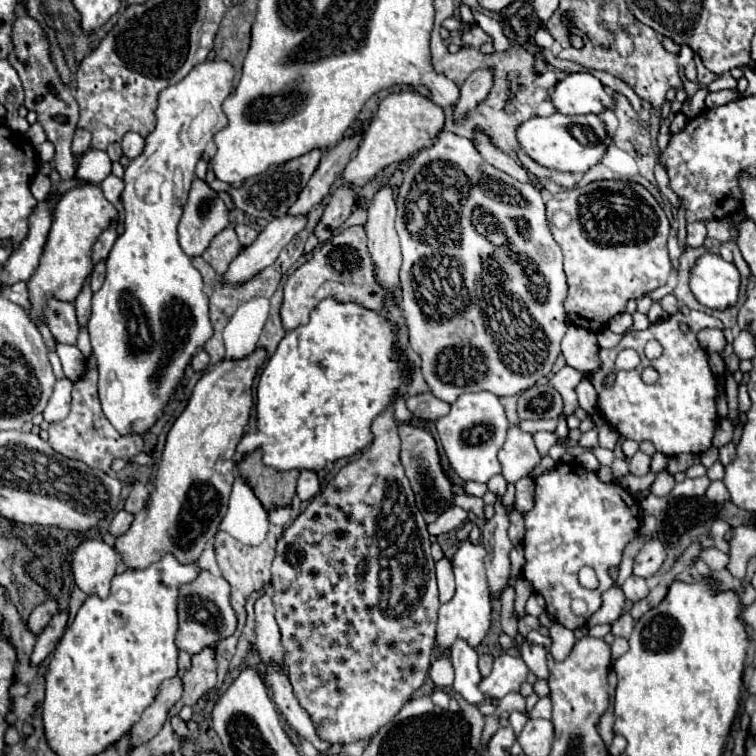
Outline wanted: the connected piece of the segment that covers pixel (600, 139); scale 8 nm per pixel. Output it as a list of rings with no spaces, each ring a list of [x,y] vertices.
[[[554,113],[550,117],[532,117],[526,123],[520,123],[516,129],[516,139],[520,147],[534,159],[538,165],[556,169],[584,173],[602,159],[606,151],[604,139],[606,131],[602,121],[596,115],[562,115]]]

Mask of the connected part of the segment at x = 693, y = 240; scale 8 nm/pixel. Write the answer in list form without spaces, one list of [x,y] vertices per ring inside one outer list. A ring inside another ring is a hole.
[[[688,223],[686,225],[686,243],[690,247],[698,247],[704,243],[704,237],[706,237],[706,227],[704,223]]]

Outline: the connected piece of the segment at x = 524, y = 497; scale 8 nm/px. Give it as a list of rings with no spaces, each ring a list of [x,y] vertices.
[[[523,477],[515,484],[515,507],[522,514],[526,514],[534,506],[534,482]]]

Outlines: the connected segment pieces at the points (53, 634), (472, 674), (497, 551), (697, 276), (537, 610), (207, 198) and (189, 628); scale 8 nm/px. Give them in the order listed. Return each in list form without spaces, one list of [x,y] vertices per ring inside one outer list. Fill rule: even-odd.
[[[58,611],[52,617],[52,621],[38,633],[34,653],[32,653],[32,665],[42,663],[54,651],[58,639],[62,637],[62,633],[66,629],[66,623],[68,623],[68,611]]]
[[[456,639],[456,643],[450,649],[450,659],[456,671],[454,689],[472,705],[480,703],[484,695],[478,689],[480,671],[478,671],[478,653],[474,647],[470,647],[464,639]]]
[[[496,497],[494,517],[482,527],[482,545],[486,547],[486,577],[492,595],[500,595],[506,589],[510,575],[510,549],[514,547],[508,539],[508,509],[502,503],[502,497]]]
[[[702,253],[690,269],[690,289],[704,307],[726,309],[734,305],[738,299],[738,287],[738,269],[716,253]]]
[[[532,594],[528,597],[526,605],[527,614],[540,614],[545,611],[546,605],[543,597],[539,594]],[[543,604],[543,605],[542,605]]]
[[[196,177],[177,229],[184,253],[188,257],[202,255],[210,245],[210,239],[230,223],[228,213],[220,195],[204,179]]]
[[[200,571],[198,579],[186,583],[178,593],[178,635],[176,645],[184,651],[198,653],[216,641],[232,635],[236,629],[236,615],[230,607],[230,585],[224,577],[214,577],[210,571]]]

